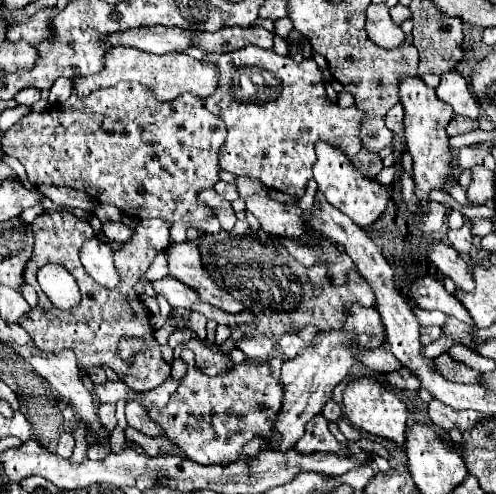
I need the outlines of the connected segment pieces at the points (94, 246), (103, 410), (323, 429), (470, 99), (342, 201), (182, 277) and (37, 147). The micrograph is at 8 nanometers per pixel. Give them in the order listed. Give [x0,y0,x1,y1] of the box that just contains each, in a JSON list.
[[80,237,120,287],[98,403,116,431],[294,413,346,453],[436,71,480,119],[314,141,390,227],[168,241,244,313],[2,81,226,225]]

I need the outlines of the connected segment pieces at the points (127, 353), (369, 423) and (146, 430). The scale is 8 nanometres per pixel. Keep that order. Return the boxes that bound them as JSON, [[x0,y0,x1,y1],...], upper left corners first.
[[120,339,144,359],[342,377,410,445],[126,403,164,437]]

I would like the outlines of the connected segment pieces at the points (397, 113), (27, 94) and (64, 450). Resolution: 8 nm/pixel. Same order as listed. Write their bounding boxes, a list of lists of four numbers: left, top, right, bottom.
[[386,103,404,133],[14,87,40,105],[58,432,75,459]]

